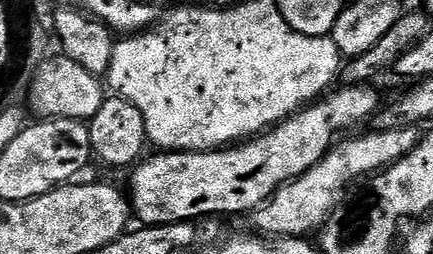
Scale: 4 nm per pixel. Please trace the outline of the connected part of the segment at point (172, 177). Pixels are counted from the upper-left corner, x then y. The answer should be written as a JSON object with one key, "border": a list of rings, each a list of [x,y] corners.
{"border":[[[368,84],[340,86],[329,91],[323,98],[301,108],[300,111],[292,113],[287,120],[281,120],[271,130],[247,142],[240,142],[235,146],[211,152],[161,151],[159,154],[152,154],[156,156],[149,155],[143,162],[135,165],[136,173],[132,176],[130,203],[135,219],[137,221],[140,219],[139,223],[147,226],[177,224],[183,220],[196,222],[199,221],[199,216],[220,216],[223,212],[228,216],[236,216],[239,212],[251,214],[260,205],[265,204],[282,185],[297,180],[302,174],[309,172],[337,143],[341,135],[339,132],[343,128],[352,128],[363,120],[371,121],[381,108],[380,96],[372,89],[372,86]]]}

